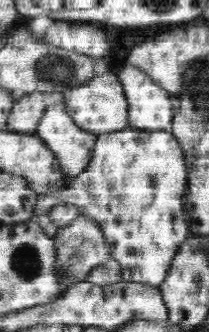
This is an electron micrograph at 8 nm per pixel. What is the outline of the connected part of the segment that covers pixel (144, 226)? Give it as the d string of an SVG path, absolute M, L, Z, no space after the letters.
M128 126L97 135L88 167L72 179L72 186L66 192L40 195L35 215L49 215L50 210L60 202L80 207L81 214L92 216L99 224L110 246L111 256L122 265L123 280L159 286L170 268L174 252L190 234L182 204L188 186L184 152L176 142L176 137L164 129L150 130Z

